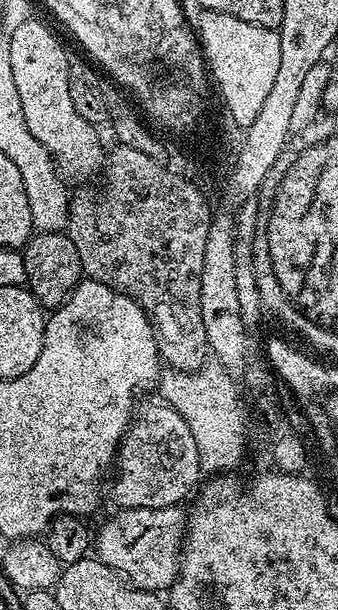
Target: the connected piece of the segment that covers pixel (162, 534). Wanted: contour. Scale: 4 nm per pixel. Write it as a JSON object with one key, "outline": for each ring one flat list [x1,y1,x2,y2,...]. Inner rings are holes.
{"outline":[[180,506,166,508,117,509,113,518,108,518,94,534,94,554,102,564,115,570,123,581,138,590,153,592,167,591,176,583,176,573,180,570,180,556,186,533,186,514]]}

